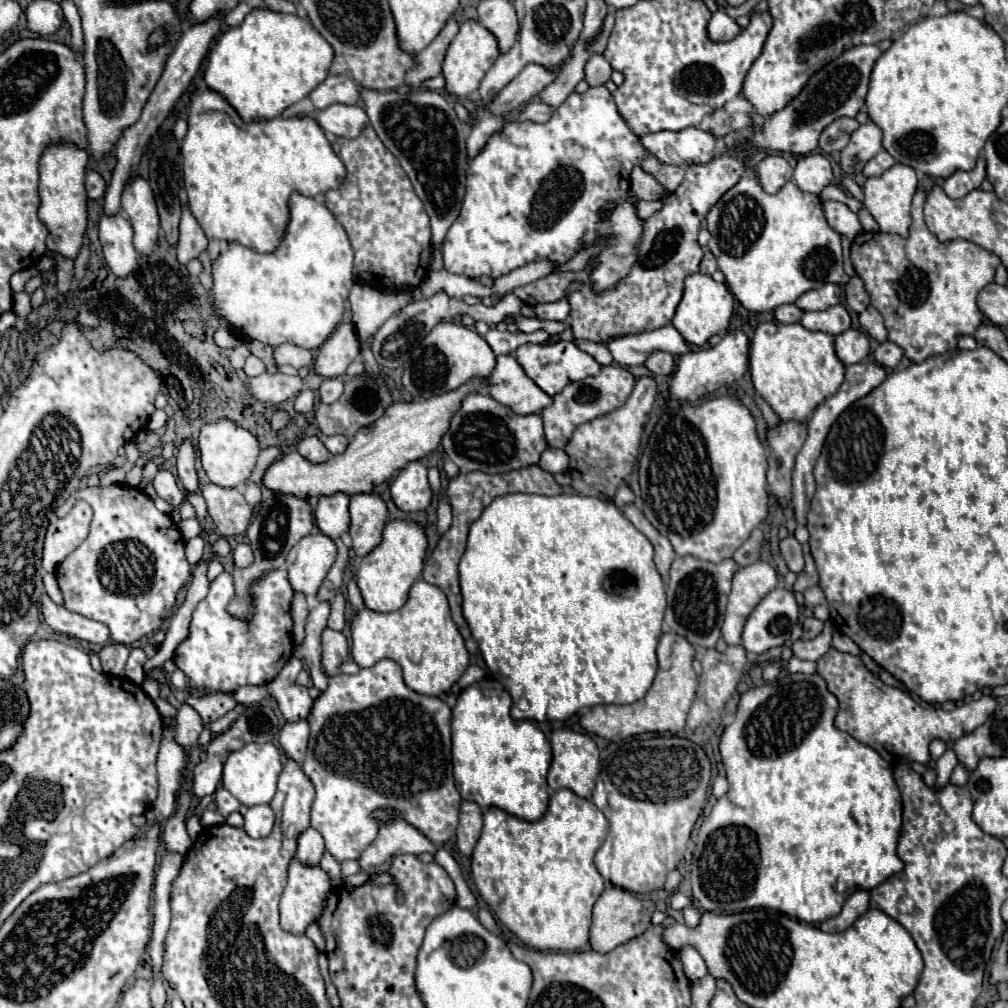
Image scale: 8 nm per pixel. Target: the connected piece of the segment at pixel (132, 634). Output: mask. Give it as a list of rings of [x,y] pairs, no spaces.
[[[127,484],[81,488],[57,508],[57,516],[65,516],[75,500],[89,502],[93,520],[85,542],[57,568],[65,608],[107,624],[111,640],[129,646],[163,626],[173,614],[179,592],[191,582],[185,540],[171,516],[159,512],[139,488]]]

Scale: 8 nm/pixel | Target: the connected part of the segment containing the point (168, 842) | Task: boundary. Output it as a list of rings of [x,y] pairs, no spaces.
[[[191,794],[179,796],[177,812],[165,822],[165,828],[163,828],[161,838],[165,842],[165,852],[173,852],[173,854],[181,854],[181,856],[185,856],[189,852],[191,840],[185,830],[185,818],[187,818],[189,808],[191,808]]]

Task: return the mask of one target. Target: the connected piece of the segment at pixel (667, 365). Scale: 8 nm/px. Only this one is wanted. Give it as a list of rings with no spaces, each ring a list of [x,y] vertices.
[[[653,352],[647,360],[645,366],[653,372],[653,374],[665,374],[669,376],[673,372],[675,366],[675,358],[669,352]]]

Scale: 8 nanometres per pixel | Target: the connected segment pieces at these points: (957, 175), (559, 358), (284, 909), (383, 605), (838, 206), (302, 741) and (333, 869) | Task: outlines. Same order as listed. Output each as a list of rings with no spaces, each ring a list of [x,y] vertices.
[[[979,156],[973,170],[957,170],[957,172],[953,172],[945,180],[943,190],[945,190],[945,194],[949,198],[963,198],[967,192],[979,188],[983,178],[985,178],[985,158]]]
[[[557,342],[557,344],[547,344],[547,346],[523,344],[517,348],[517,360],[521,368],[525,370],[525,374],[549,396],[555,396],[571,382],[579,382],[587,376],[597,376],[601,372],[601,364],[593,356],[577,348],[573,342]]]
[[[293,858],[289,864],[289,882],[285,886],[285,892],[283,892],[281,904],[279,904],[281,928],[295,936],[305,934],[305,928],[321,914],[323,900],[327,898],[327,894],[331,890],[333,890],[333,886],[329,884],[329,876],[319,866],[305,866],[297,858]]]
[[[393,520],[385,524],[381,544],[361,560],[355,576],[357,586],[361,590],[361,598],[369,610],[393,612],[405,604],[411,584],[421,576],[425,548],[427,548],[427,538],[421,526],[407,524],[405,520]]]
[[[825,202],[823,212],[825,212],[825,218],[827,218],[829,226],[835,232],[847,236],[849,240],[853,240],[863,230],[861,224],[859,224],[859,218],[841,202]]]
[[[297,720],[297,722],[287,722],[281,728],[279,742],[285,750],[285,754],[301,764],[307,752],[307,740],[309,740],[309,722],[307,720]]]
[[[325,850],[325,854],[323,854],[323,858],[321,858],[321,864],[319,864],[331,878],[335,878],[335,876],[341,876],[341,866],[339,866],[339,862]]]

